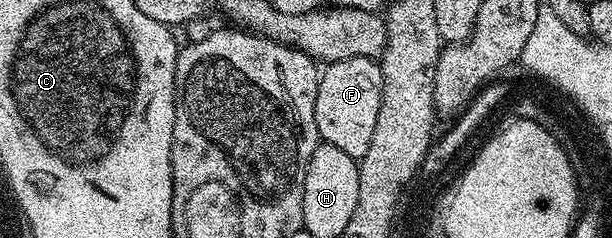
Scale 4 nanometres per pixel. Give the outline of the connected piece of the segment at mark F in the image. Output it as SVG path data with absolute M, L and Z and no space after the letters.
M352 58L328 63L320 71L315 96L315 128L321 142L331 144L347 156L360 160L367 156L375 119L381 103L381 68L374 59Z

